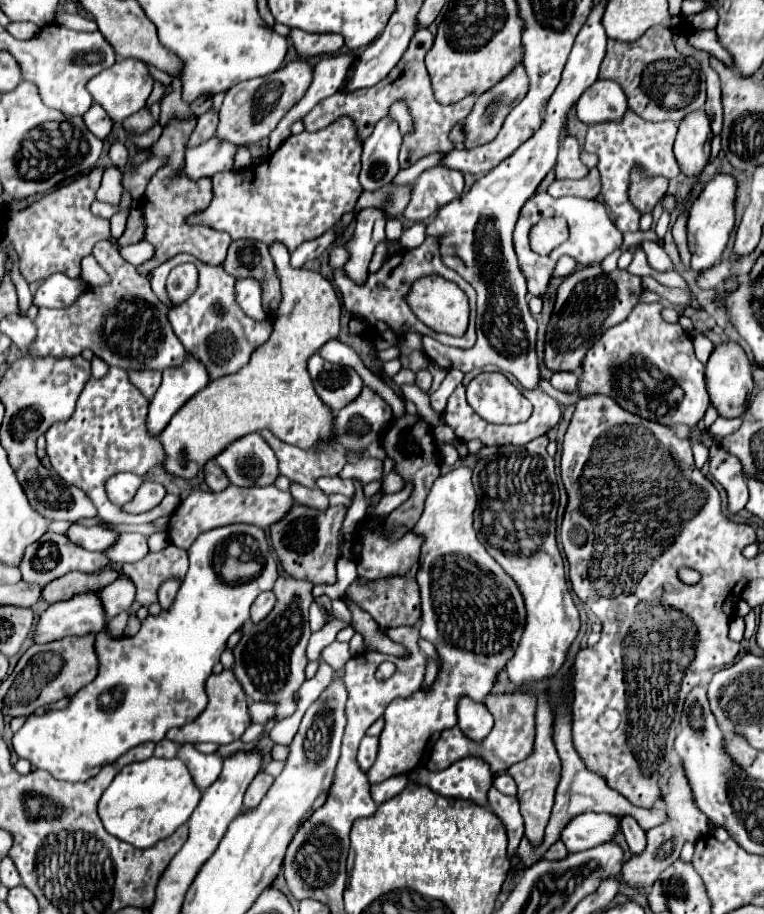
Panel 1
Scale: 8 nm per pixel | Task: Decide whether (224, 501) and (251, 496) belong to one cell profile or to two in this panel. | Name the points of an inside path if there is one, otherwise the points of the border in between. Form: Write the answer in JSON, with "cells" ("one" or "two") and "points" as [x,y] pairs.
{"cells":"one","points":[[236,493]]}

